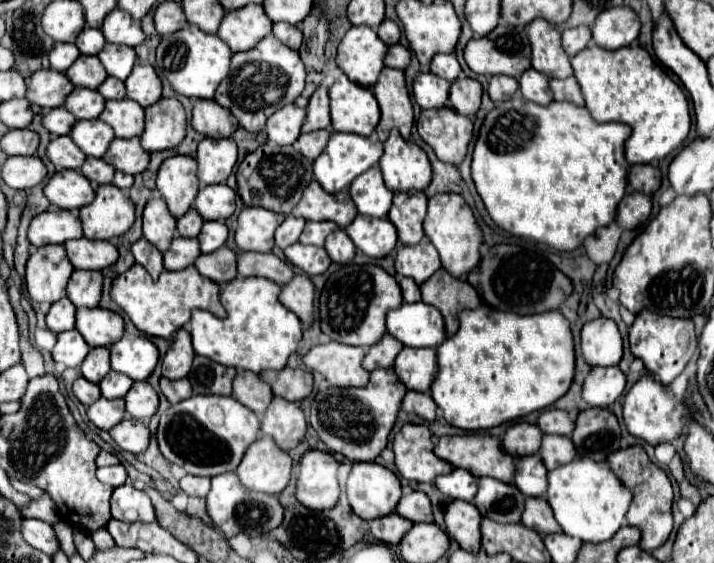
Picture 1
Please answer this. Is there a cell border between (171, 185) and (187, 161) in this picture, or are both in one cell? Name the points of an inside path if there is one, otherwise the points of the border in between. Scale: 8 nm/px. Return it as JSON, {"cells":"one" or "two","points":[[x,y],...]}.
{"cells":"one","points":[[172,185],[175,167]]}

